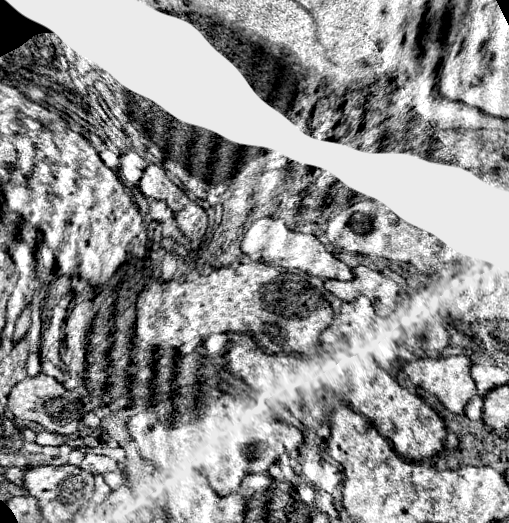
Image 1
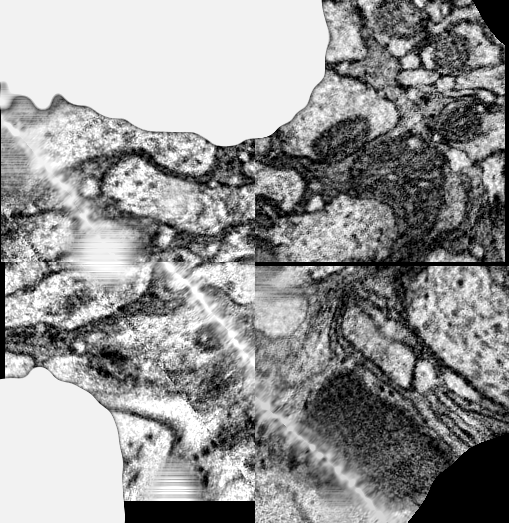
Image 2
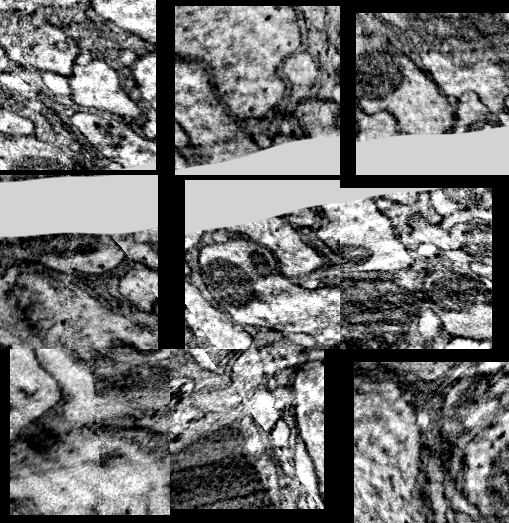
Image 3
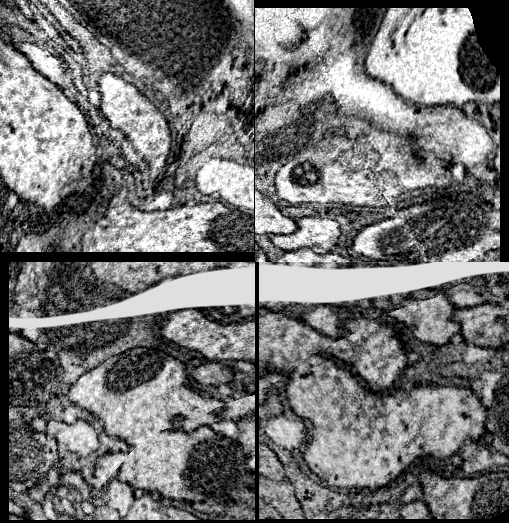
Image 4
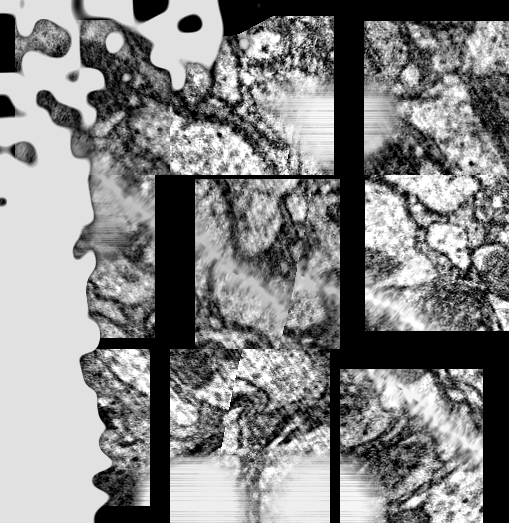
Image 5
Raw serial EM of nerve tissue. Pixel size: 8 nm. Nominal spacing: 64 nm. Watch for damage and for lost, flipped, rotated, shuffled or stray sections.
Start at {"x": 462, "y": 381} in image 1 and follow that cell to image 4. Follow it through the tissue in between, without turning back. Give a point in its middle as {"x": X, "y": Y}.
{"x": 426, "y": 315}

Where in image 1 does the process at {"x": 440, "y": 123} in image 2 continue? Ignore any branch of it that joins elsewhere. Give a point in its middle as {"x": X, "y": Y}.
{"x": 42, "y": 400}

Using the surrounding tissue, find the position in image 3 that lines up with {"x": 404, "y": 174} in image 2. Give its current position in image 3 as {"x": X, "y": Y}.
{"x": 369, "y": 308}

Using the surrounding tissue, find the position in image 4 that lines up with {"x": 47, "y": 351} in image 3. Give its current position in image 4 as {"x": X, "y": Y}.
{"x": 391, "y": 107}

